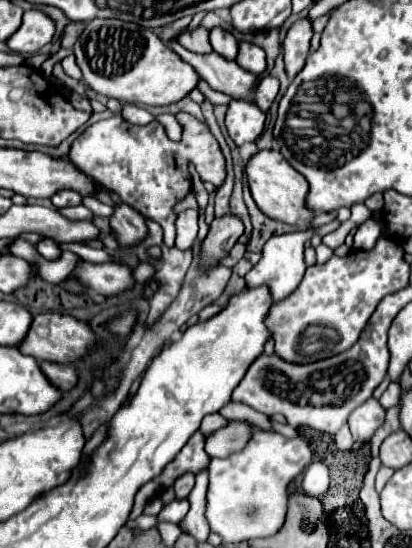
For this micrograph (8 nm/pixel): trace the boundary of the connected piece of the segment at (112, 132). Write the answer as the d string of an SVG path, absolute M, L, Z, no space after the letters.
M181 112L177 118L183 122L183 140L171 142L165 128L155 120L147 126L135 126L123 116L111 116L97 124L91 124L73 142L69 160L79 166L81 172L95 178L105 188L113 190L125 204L133 206L145 218L155 220L165 230L165 244L175 246L175 218L173 206L181 202L191 190L191 174L187 164L193 162L201 180L219 186L225 178L225 158L217 140L211 136L205 122Z

